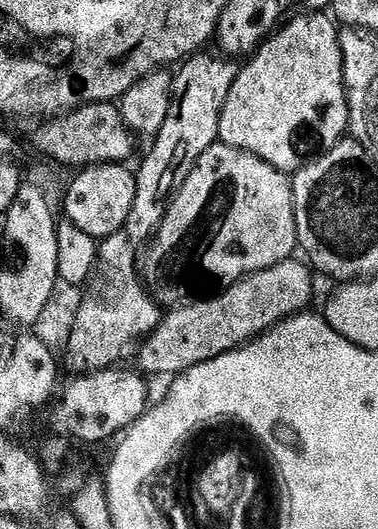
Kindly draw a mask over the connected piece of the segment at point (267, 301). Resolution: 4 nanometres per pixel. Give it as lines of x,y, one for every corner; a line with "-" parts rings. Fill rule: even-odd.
295,257
286,259
269,269
247,275
210,297
170,308
157,329
138,348
138,370
148,376
180,375
199,363
236,351
285,319
304,314
315,295
316,276
306,262
297,260

